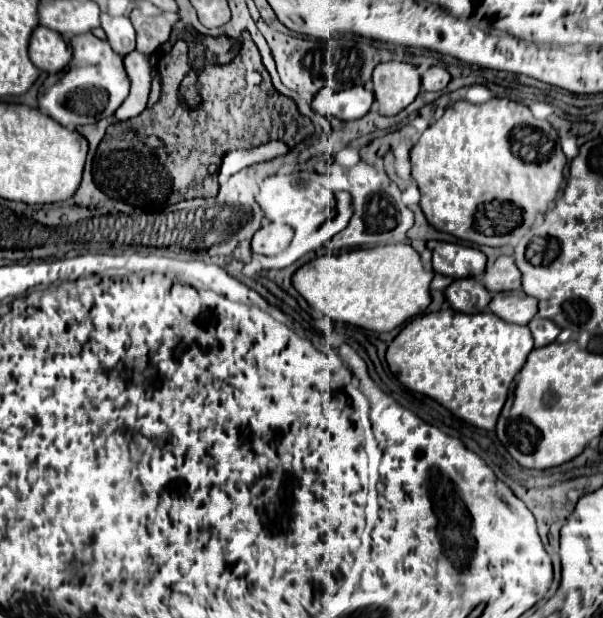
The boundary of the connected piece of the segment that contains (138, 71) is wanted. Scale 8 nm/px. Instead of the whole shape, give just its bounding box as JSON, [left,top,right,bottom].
[115,49,153,121]

